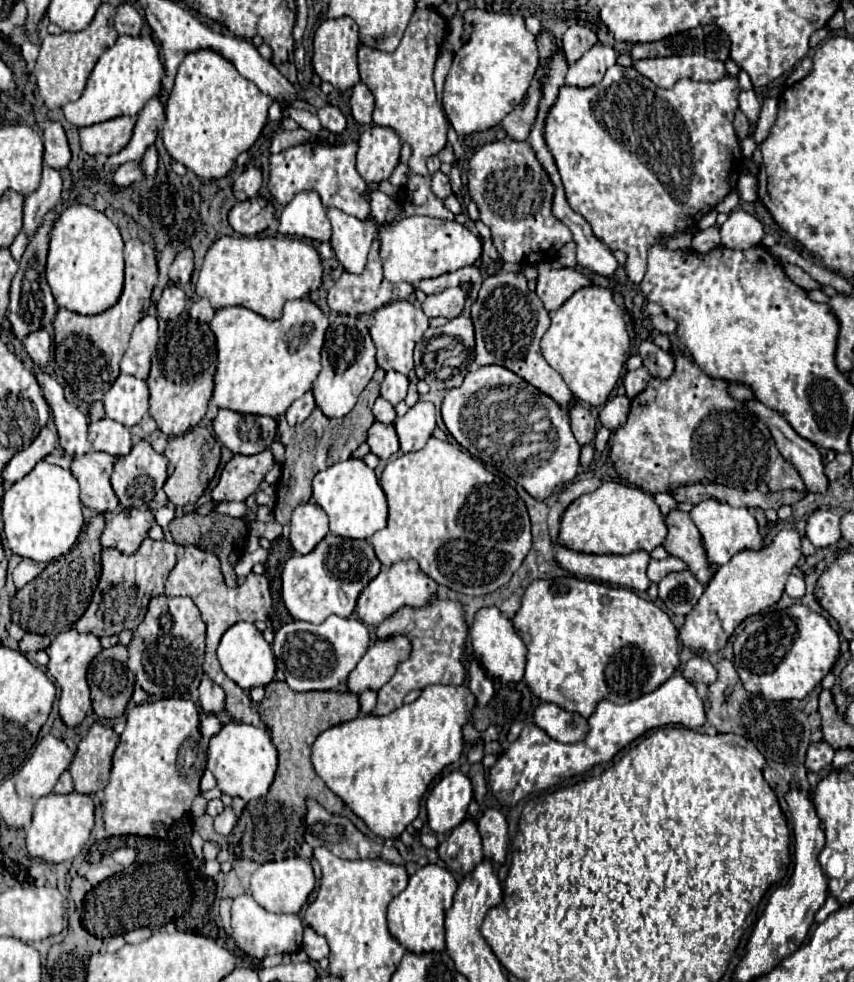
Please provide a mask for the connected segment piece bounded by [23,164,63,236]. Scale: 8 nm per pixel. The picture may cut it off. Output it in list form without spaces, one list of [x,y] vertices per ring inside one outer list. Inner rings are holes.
[[[45,164],[39,188],[25,196],[23,230],[27,232],[27,236],[35,232],[35,226],[39,226],[39,222],[43,220],[43,214],[47,214],[47,210],[51,210],[61,200],[61,190],[63,190],[61,172]]]

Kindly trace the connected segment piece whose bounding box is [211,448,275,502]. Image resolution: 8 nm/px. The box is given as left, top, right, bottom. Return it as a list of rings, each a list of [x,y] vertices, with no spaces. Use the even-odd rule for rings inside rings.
[[[263,450],[253,456],[235,454],[223,468],[217,486],[211,490],[215,502],[221,500],[237,500],[243,502],[247,496],[257,492],[265,474],[273,466],[271,450]]]

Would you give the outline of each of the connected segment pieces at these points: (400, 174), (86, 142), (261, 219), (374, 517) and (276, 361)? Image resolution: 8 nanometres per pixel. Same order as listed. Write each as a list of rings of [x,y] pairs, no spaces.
[[[400,163],[394,170],[393,174],[390,176],[389,181],[397,188],[401,188],[407,180],[407,172],[409,168],[406,164]]]
[[[127,116],[111,118],[107,122],[79,128],[79,142],[81,148],[91,156],[93,154],[111,156],[117,154],[131,140],[133,128],[135,128],[133,118]]]
[[[255,196],[237,202],[229,212],[229,224],[243,236],[255,236],[263,232],[275,218],[275,208],[263,196]]]
[[[361,458],[337,462],[313,478],[313,500],[327,512],[329,530],[343,538],[371,538],[377,530],[387,526],[385,492],[373,472]]]
[[[313,300],[287,302],[279,320],[267,320],[243,306],[221,308],[209,326],[217,338],[219,358],[211,398],[215,406],[277,418],[311,390],[321,370],[321,348],[329,328],[329,318]]]

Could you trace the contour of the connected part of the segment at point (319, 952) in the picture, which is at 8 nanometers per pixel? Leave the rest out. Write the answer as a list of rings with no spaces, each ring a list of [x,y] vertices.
[[[305,928],[305,936],[303,936],[303,950],[309,954],[309,958],[313,960],[313,962],[319,962],[319,960],[323,960],[325,956],[329,956],[329,944],[327,944],[327,940],[321,936],[321,934],[317,934],[313,928]]]

